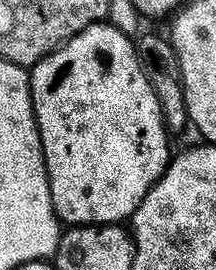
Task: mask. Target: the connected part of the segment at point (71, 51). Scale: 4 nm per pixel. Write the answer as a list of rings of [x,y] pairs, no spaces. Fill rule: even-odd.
[[[107,20],[90,24],[86,28],[82,28],[82,32],[78,32],[70,40],[63,42],[54,52],[46,55],[41,62],[37,62],[35,66],[31,67],[28,83],[32,89],[32,107],[42,140],[42,152],[50,184],[50,200],[54,204],[57,218],[68,226],[106,226],[120,224],[131,219],[138,204],[142,204],[146,192],[150,192],[153,184],[162,177],[170,161],[170,153],[168,154],[170,133],[164,126],[158,96],[155,95],[154,88],[150,86],[150,82],[146,78],[139,56],[136,54],[133,39],[118,28],[114,28]]]

